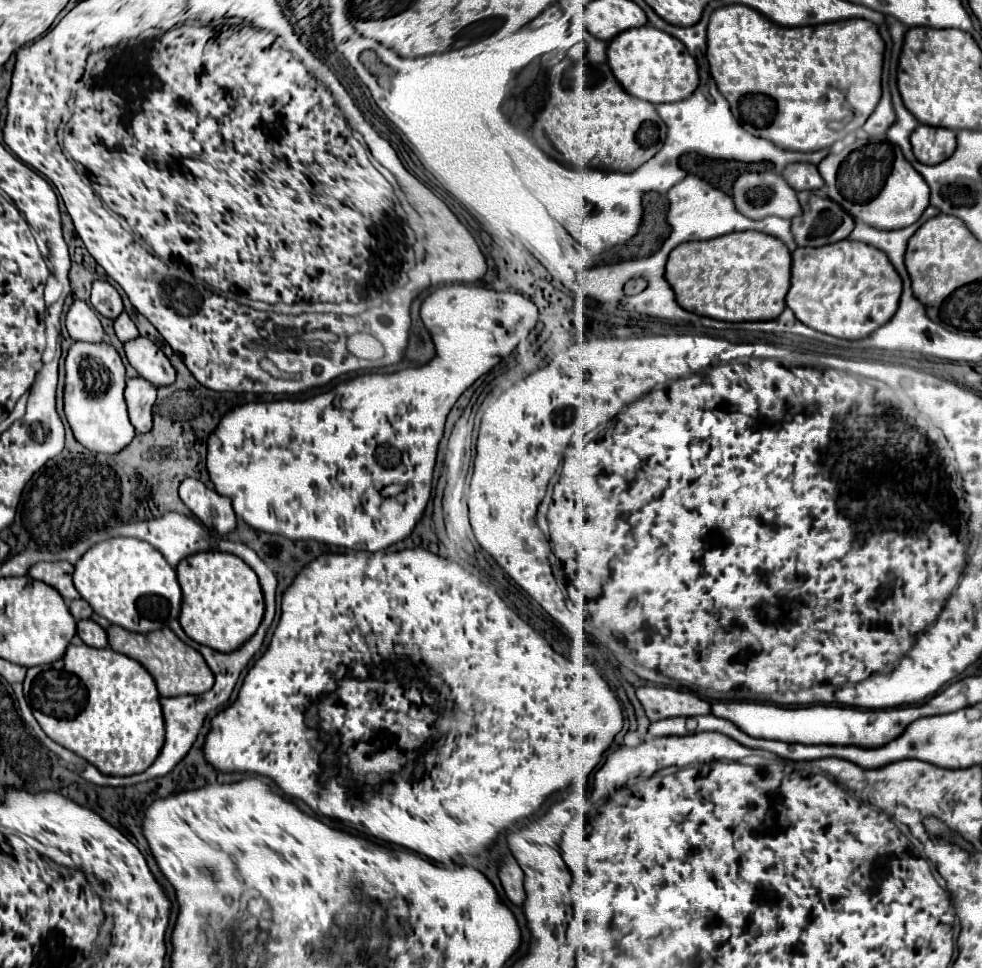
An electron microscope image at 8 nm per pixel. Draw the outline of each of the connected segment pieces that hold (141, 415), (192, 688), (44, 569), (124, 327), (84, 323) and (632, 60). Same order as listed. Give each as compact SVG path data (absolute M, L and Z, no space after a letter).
M136 376L128 378L126 382L126 404L130 422L138 432L148 432L152 428L152 406L156 402L156 386L150 384L146 378Z
M110 626L106 632L108 632L108 644L114 652L134 658L152 674L162 698L174 698L184 694L204 694L214 686L214 674L204 662L204 658L192 646L184 644L170 628L150 632L150 634L134 634L120 626Z
M38 562L30 568L28 574L34 580L42 580L50 584L62 594L66 602L72 602L80 598L78 590L72 584L72 572L74 572L74 566L70 562Z
M122 312L116 320L114 320L114 330L116 330L116 336L120 338L120 342L126 342L126 340L132 340L138 336L138 330L134 326L134 322L130 320L130 316L126 312Z
M74 300L68 314L66 314L66 328L72 340L86 340L86 342L102 342L104 330L100 320L96 318L94 310L82 302Z
M652 26L630 28L610 40L608 64L626 92L650 104L684 100L698 88L700 82L698 64L688 54L686 46L674 36Z

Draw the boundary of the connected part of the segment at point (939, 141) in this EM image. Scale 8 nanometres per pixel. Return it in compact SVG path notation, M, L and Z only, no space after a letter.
M918 126L910 138L914 156L922 164L940 164L956 150L956 132L946 128Z

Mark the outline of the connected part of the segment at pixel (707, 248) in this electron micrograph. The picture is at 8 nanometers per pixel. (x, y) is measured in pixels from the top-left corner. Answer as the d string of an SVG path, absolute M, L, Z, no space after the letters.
M732 232L722 238L686 242L670 252L666 280L688 312L716 320L772 320L786 308L792 256L784 242L760 232Z

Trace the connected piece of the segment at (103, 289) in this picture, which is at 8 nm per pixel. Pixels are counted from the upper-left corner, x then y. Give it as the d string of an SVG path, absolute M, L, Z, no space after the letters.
M96 280L92 284L92 306L106 318L114 320L120 312L122 312L122 298L116 292L116 288L112 284L108 284L106 280Z

